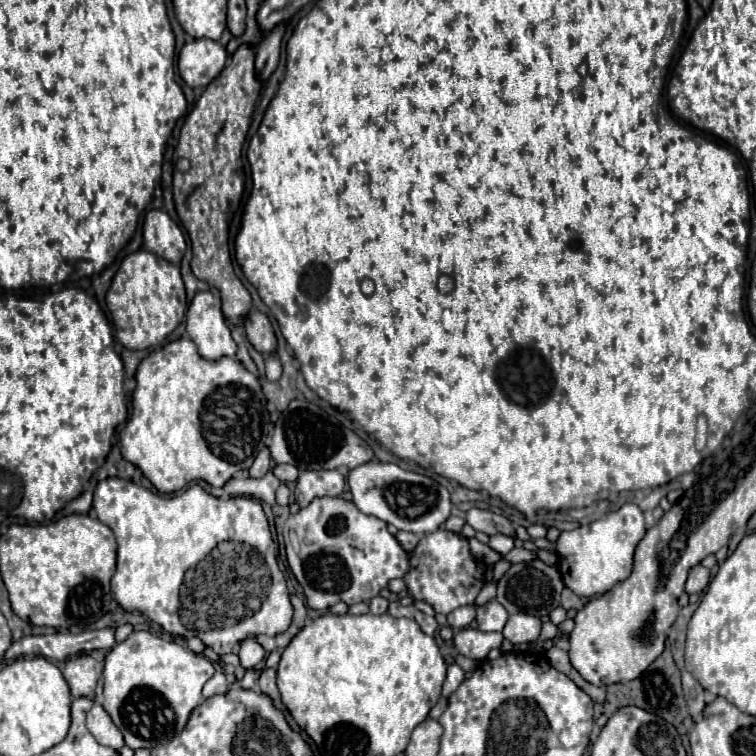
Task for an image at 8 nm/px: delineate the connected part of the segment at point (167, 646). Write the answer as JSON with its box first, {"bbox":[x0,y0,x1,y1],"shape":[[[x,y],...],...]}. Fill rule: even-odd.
{"bbox":[99,630,215,750],"shape":[[[139,630],[139,632],[133,632],[125,642],[111,648],[109,654],[105,656],[103,698],[99,702],[107,710],[107,714],[113,718],[115,726],[121,730],[123,740],[129,748],[151,750],[159,744],[169,742],[185,728],[191,712],[201,704],[201,690],[205,682],[213,674],[215,674],[215,668],[203,654],[195,654],[177,642],[167,642],[159,636]]]}

